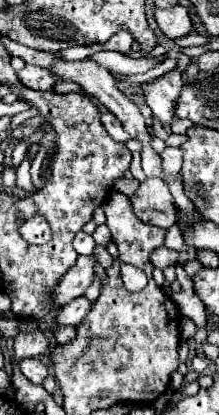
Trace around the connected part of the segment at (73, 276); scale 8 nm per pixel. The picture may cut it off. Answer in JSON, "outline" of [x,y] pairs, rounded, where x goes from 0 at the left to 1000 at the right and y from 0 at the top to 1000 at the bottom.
{"outline":[[[370,614],[352,624],[352,634],[315,648],[315,658],[297,658],[297,667],[279,672],[279,682],[260,687],[242,725],[269,730],[269,735],[306,735],[342,716],[379,711],[388,696],[434,672],[434,639],[443,639],[443,624],[434,619]]]}

